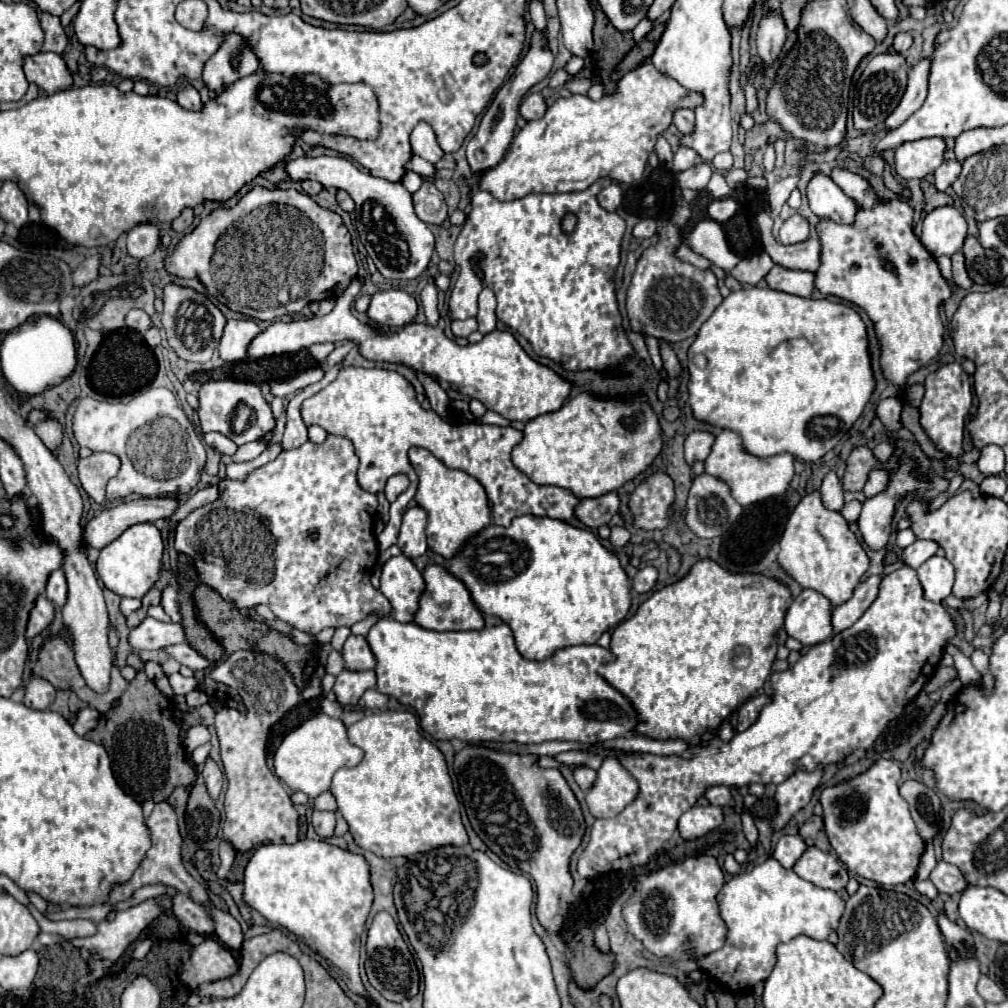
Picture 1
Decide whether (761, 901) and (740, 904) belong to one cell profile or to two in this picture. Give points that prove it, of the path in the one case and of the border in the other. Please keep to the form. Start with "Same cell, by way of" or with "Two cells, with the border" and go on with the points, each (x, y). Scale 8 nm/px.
Same cell, by way of (750, 918)

